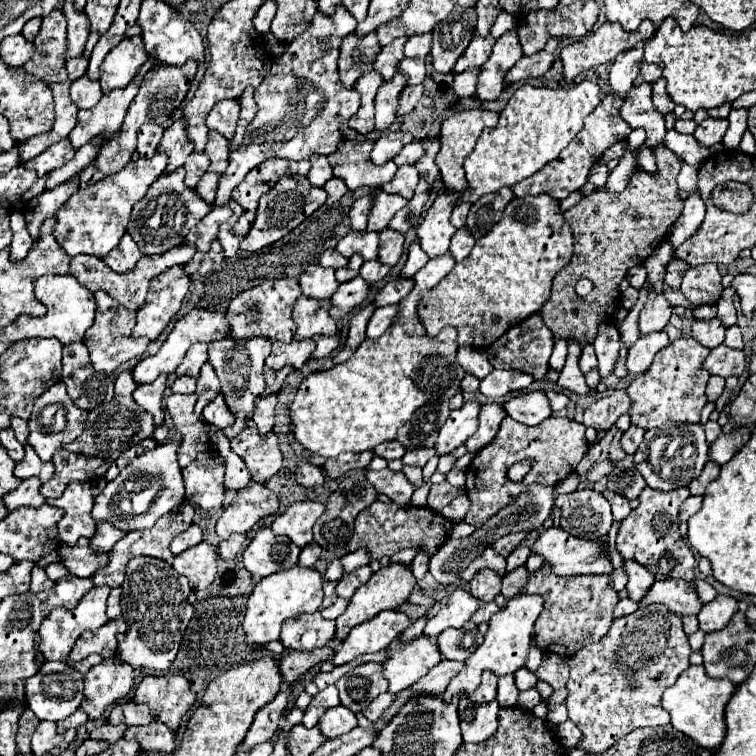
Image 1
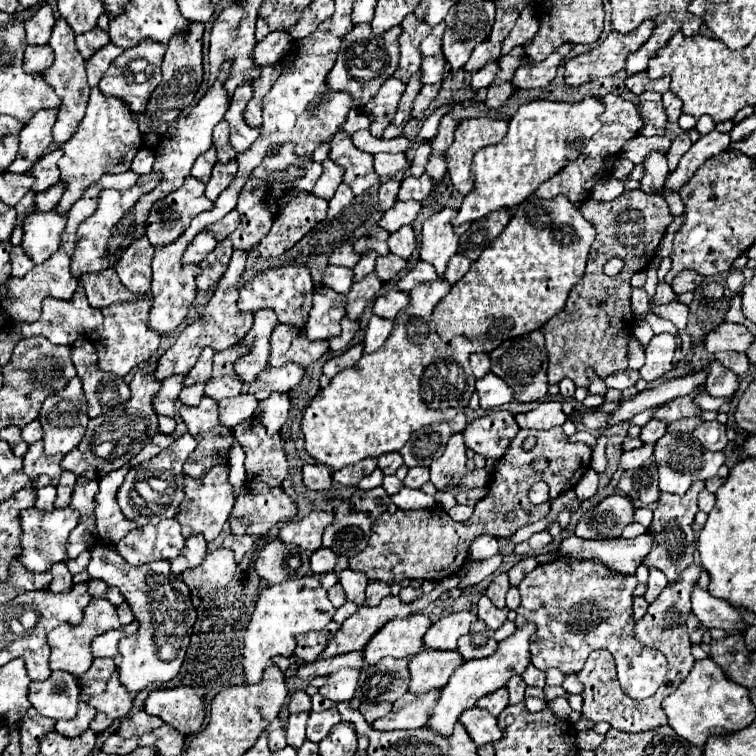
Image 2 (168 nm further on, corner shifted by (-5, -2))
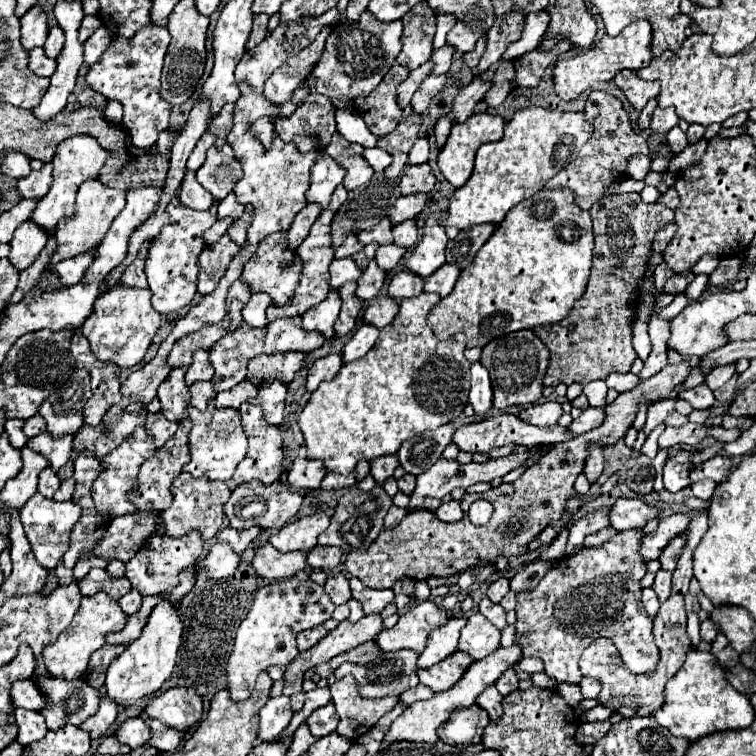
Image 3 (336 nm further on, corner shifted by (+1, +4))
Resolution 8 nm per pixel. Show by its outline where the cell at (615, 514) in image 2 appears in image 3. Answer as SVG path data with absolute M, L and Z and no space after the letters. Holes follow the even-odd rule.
M618 498L610 512L610 526L618 532L644 528L652 518L660 518L660 510L656 506L648 506L638 498Z

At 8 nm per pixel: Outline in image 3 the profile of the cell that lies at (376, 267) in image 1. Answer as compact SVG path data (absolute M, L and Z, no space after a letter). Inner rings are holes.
M394 244L380 246L376 252L376 262L382 270L392 270L400 262L404 252L406 252L406 248L402 248L402 246L394 246Z

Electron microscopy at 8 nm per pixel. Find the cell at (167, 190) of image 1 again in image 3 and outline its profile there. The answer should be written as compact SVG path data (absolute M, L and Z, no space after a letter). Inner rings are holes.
M186 172L186 178L180 186L180 202L192 210L210 210L210 206L214 204L214 196L202 188L202 184L198 184L194 172Z

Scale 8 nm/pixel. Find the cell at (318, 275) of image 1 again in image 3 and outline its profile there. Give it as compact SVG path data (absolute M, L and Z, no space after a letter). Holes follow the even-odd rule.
M342 258L342 260L334 260L330 264L330 286L336 290L340 288L344 282L348 280L358 280L362 274L362 270L354 264L352 258Z

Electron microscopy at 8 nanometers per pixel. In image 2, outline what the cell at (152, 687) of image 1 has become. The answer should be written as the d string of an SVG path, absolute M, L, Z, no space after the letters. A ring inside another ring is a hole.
M192 686L152 690L146 698L144 710L160 716L184 736L198 732L204 722L204 702Z

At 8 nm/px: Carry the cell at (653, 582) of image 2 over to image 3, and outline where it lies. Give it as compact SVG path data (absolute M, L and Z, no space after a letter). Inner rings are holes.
M658 570L652 588L658 594L658 600L666 602L666 598L670 596L670 590L672 590L672 574L666 572L666 570Z

